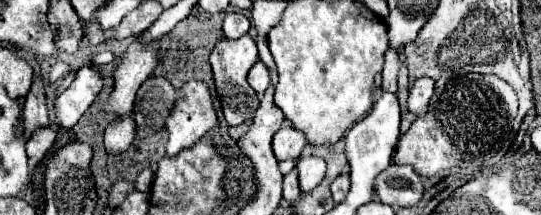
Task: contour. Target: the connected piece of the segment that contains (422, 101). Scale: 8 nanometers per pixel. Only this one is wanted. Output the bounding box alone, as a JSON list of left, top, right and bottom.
[408,78,434,116]

